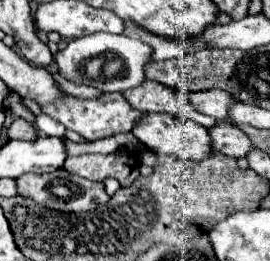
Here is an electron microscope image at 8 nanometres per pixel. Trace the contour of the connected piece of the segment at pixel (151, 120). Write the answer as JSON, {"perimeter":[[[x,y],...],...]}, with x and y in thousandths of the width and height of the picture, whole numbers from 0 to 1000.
{"perimeter":[[[522,429],[522,452],[500,467],[485,513],[530,544],[552,575],[567,575],[574,590],[648,590],[656,605],[685,613],[685,621],[722,621],[722,613],[752,613],[774,582],[789,582],[767,490],[707,467],[707,460],[678,460],[648,437],[619,437],[619,429]]]}

